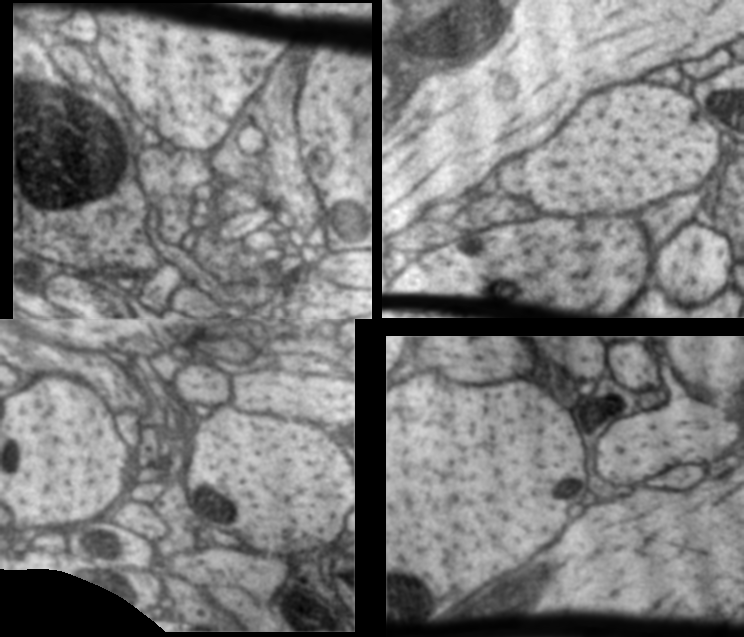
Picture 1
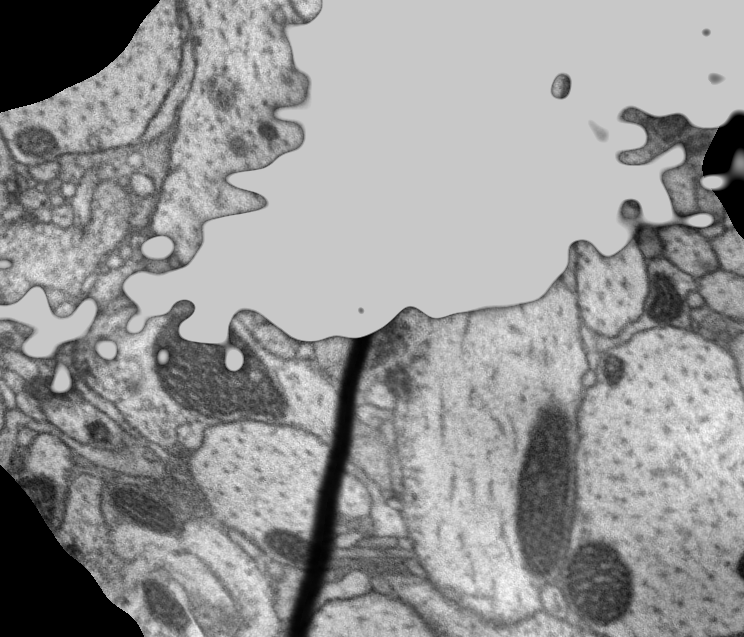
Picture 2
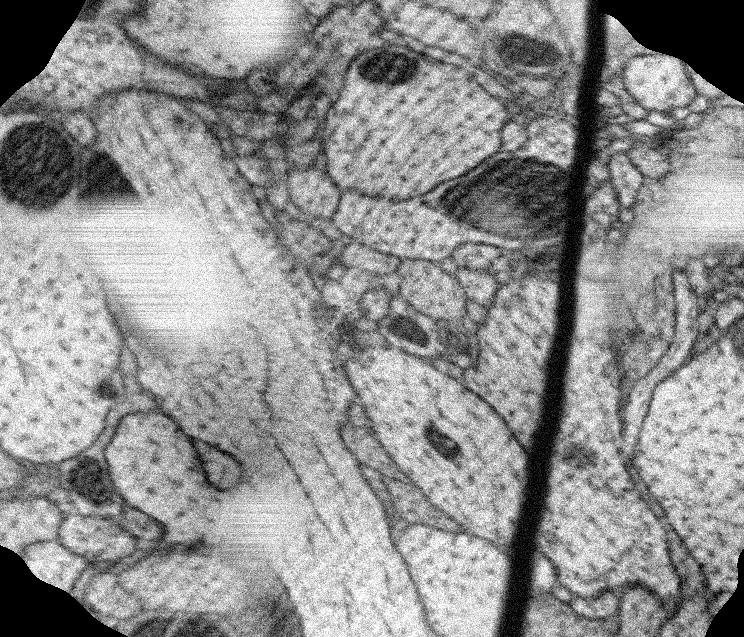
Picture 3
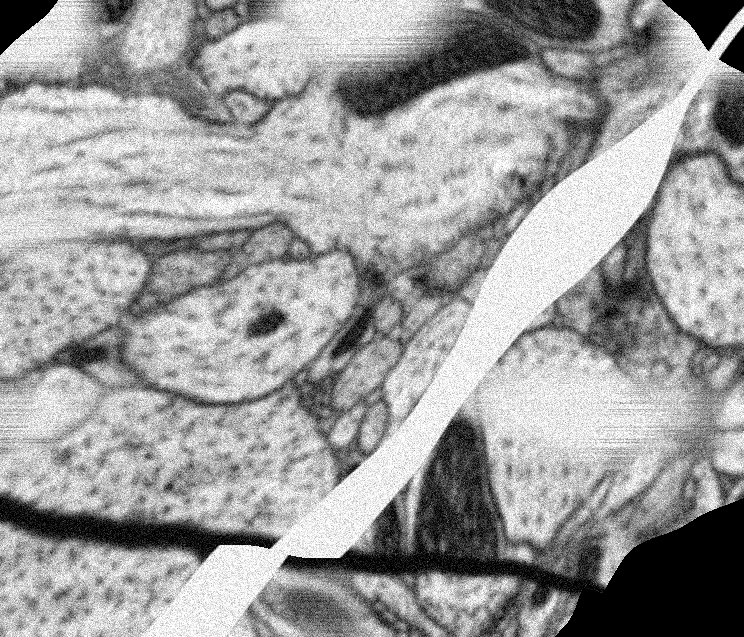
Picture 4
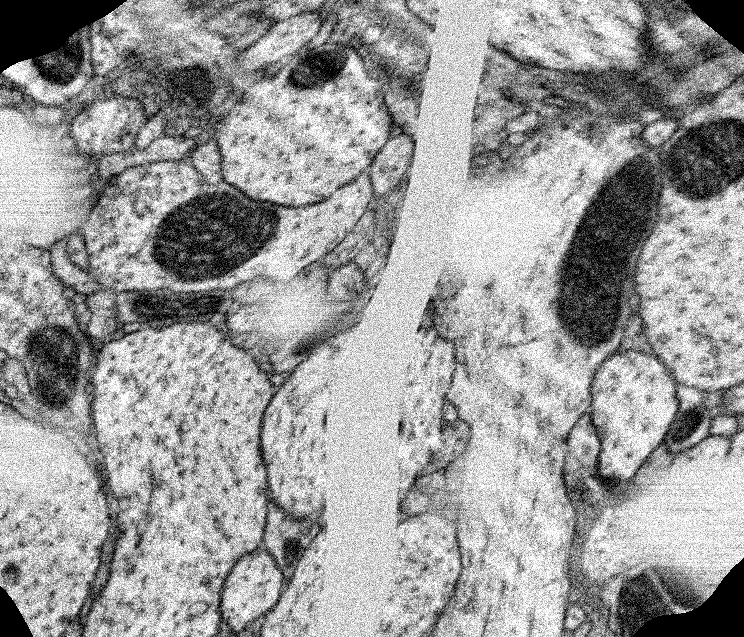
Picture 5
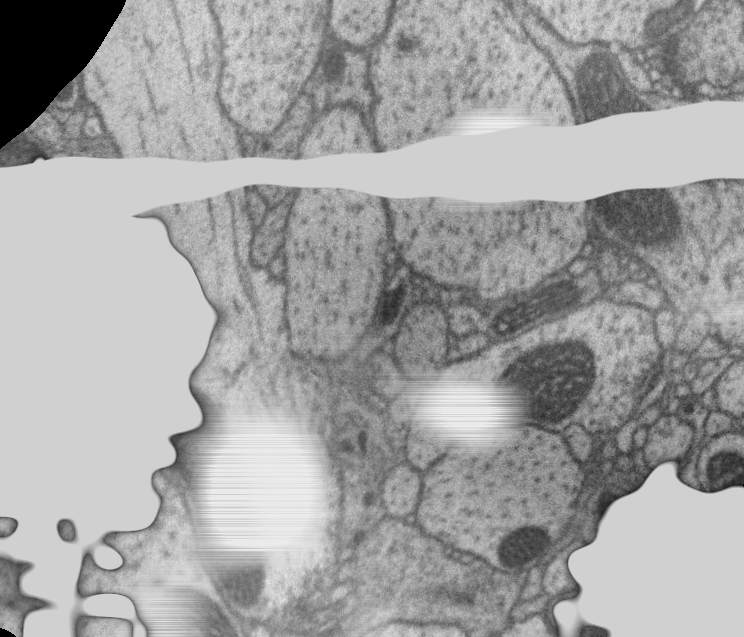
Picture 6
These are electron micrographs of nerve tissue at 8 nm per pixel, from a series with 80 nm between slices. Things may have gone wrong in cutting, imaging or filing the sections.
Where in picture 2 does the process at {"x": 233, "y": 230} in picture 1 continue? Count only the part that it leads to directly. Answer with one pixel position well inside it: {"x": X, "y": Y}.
{"x": 81, "y": 202}

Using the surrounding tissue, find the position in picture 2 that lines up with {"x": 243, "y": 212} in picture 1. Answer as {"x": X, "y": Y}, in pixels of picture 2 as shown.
{"x": 91, "y": 222}

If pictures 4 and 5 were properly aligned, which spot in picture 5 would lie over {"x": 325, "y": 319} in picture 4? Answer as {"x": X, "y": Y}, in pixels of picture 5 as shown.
{"x": 335, "y": 365}

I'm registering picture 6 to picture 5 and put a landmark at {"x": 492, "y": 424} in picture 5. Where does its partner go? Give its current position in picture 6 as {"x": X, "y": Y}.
{"x": 232, "y": 283}

